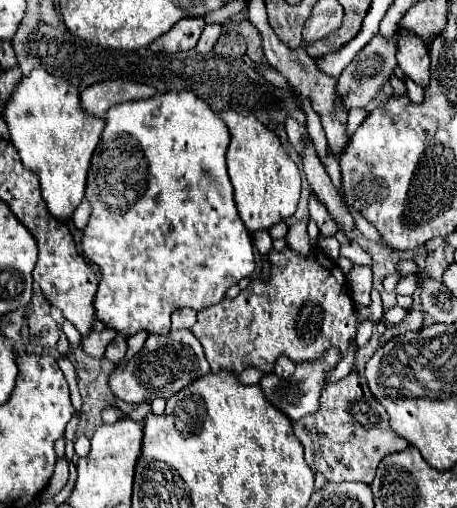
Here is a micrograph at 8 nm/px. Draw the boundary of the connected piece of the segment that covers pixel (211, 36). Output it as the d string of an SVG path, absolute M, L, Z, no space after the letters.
M207 24L195 46L195 52L211 52L219 36L221 36L221 24Z

